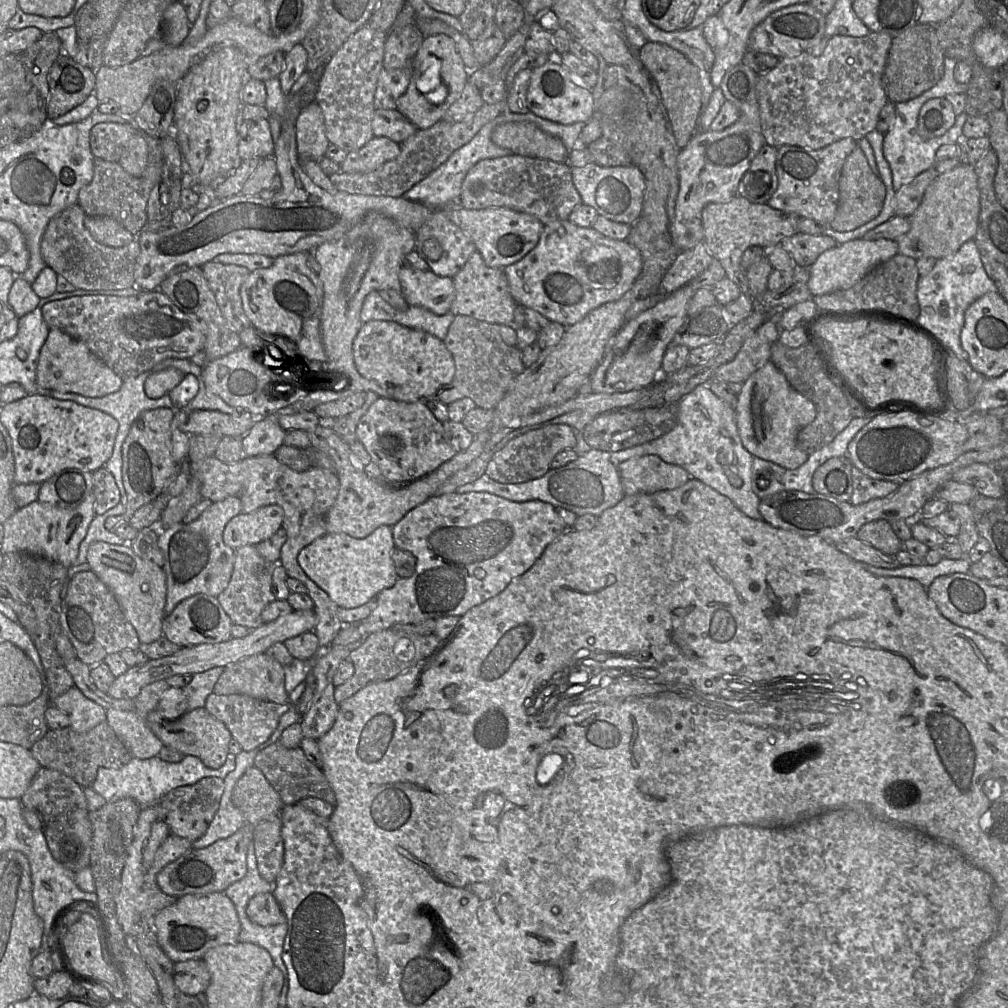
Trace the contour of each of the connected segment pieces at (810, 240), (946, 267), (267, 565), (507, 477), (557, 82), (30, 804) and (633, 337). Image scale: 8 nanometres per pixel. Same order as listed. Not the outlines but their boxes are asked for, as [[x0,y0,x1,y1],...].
[[778,232,838,268],[916,239,997,361],[216,545,276,628],[485,424,576,483],[527,54,594,124],[20,767,92,873],[589,284,696,393]]

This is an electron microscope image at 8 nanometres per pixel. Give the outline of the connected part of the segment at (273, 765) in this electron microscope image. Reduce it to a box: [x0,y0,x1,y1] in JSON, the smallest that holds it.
[254,742,336,807]

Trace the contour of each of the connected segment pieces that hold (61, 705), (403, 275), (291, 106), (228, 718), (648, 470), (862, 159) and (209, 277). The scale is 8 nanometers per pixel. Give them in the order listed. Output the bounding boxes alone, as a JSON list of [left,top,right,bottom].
[[51,686,106,732],[399,266,455,316],[263,78,318,124],[204,694,290,751],[618,455,692,495],[829,145,886,232],[200,261,251,334]]

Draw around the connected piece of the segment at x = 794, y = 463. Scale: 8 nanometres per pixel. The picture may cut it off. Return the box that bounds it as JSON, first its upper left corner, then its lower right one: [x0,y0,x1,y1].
[735,360,816,469]

